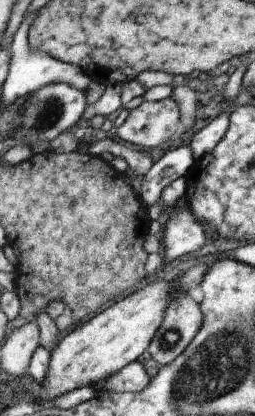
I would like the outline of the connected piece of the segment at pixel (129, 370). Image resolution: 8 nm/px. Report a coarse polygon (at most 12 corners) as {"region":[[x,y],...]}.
{"region":[[143,359],[126,364],[94,390],[139,392],[150,381]]}

